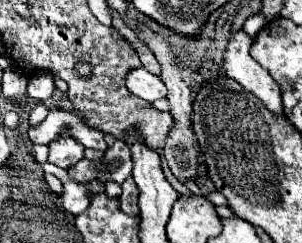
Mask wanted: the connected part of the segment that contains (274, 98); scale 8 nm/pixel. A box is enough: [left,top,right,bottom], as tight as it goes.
[224,31,284,115]

